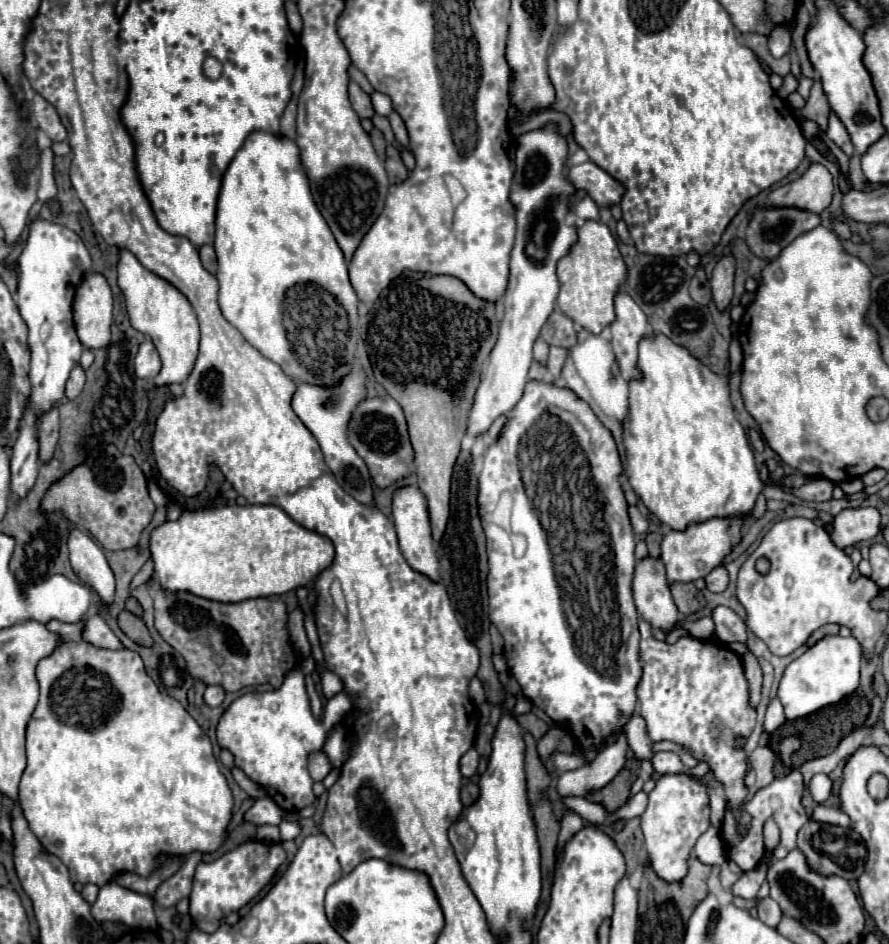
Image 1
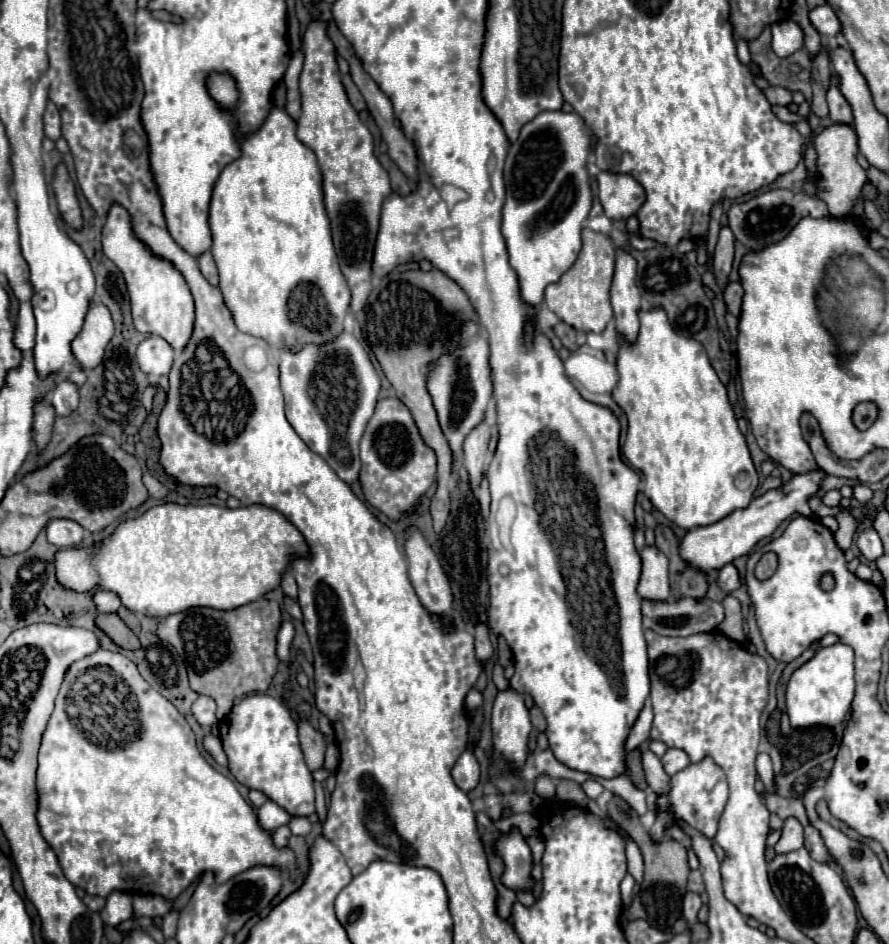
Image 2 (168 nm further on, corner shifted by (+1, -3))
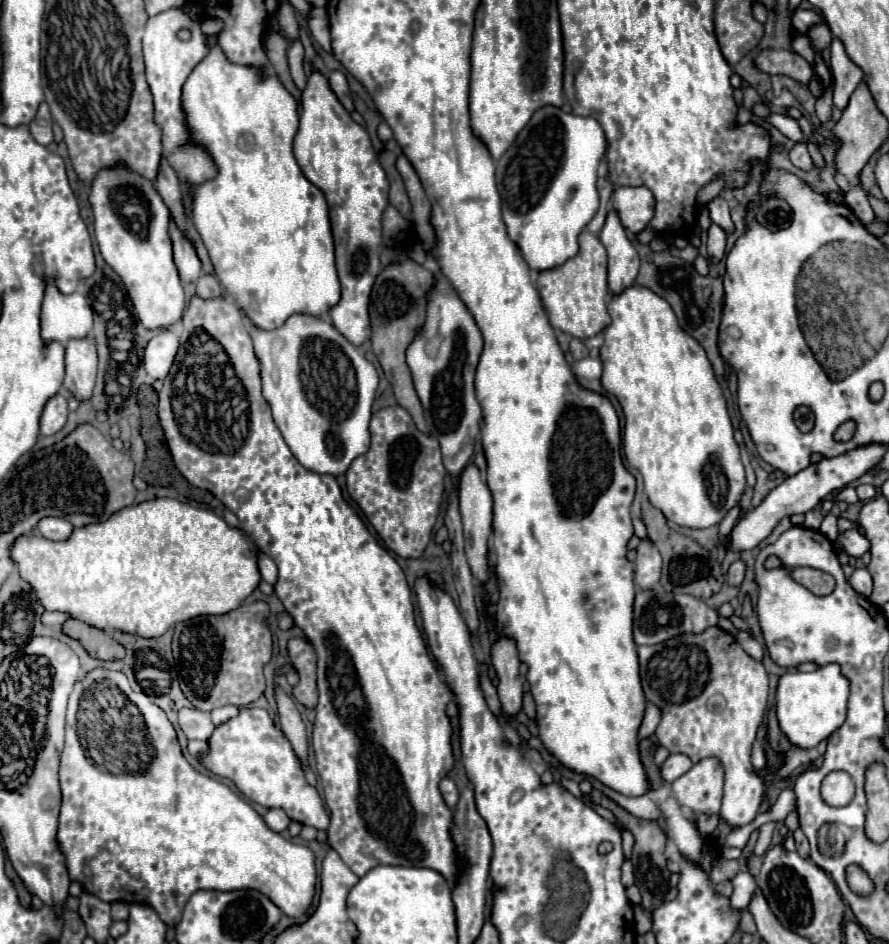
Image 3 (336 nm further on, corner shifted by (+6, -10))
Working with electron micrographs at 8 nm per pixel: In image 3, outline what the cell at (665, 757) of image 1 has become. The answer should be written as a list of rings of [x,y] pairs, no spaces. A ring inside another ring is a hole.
[[[675,753],[675,755],[669,755],[669,759],[661,765],[661,775],[667,783],[673,783],[677,777],[687,773],[691,767],[693,763],[689,757],[685,757],[683,753]]]

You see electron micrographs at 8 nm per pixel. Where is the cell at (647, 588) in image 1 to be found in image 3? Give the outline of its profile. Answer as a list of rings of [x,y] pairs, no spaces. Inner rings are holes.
[[[641,539],[635,559],[635,583],[639,589],[651,589],[661,577],[661,555],[649,539]]]

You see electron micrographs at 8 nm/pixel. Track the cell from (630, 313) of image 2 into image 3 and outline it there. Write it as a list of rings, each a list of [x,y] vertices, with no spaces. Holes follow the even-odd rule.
[[[613,209],[607,213],[607,221],[599,233],[599,239],[609,255],[609,289],[611,293],[621,293],[625,287],[635,283],[639,271],[639,255],[627,239],[625,227]]]

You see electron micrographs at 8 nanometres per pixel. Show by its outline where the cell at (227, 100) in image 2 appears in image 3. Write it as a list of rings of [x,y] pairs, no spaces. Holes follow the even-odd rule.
[[[207,35],[207,47],[209,53],[203,57],[203,61],[197,63],[197,67],[191,71],[191,75],[187,77],[185,85],[183,85],[183,95],[181,95],[181,105],[185,111],[185,121],[189,127],[189,141],[195,145],[201,145],[211,157],[213,163],[217,167],[217,175],[205,183],[199,185],[191,185],[189,187],[189,197],[191,197],[191,219],[193,225],[197,229],[197,233],[201,235],[211,263],[215,267],[215,273],[225,289],[225,293],[237,301],[237,305],[247,311],[249,319],[261,327],[261,329],[277,329],[285,323],[287,317],[291,317],[293,313],[307,313],[307,315],[315,315],[321,317],[329,311],[329,307],[333,307],[339,297],[341,297],[341,289],[339,289],[339,279],[337,279],[337,271],[335,271],[335,255],[333,255],[333,235],[331,235],[331,227],[329,227],[329,211],[327,211],[327,203],[323,193],[311,185],[307,181],[307,177],[301,173],[301,167],[295,161],[293,155],[293,137],[297,135],[299,129],[299,113],[297,113],[297,101],[295,97],[283,87],[283,83],[279,81],[277,73],[273,73],[271,69],[257,69],[251,65],[235,65],[231,63],[225,53],[221,51],[221,47],[217,45],[217,35]]]

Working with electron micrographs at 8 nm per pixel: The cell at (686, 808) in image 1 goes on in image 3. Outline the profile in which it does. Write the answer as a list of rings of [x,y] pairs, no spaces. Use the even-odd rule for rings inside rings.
[[[717,757],[701,759],[673,783],[673,793],[687,815],[719,813],[719,803],[723,795],[721,761],[717,761]]]

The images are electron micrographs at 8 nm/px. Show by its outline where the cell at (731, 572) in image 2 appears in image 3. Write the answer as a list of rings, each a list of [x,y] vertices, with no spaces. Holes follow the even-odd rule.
[[[737,559],[737,561],[729,567],[729,583],[735,585],[735,587],[739,587],[741,581],[743,581],[743,577],[745,577],[745,563],[743,563],[741,559]]]

